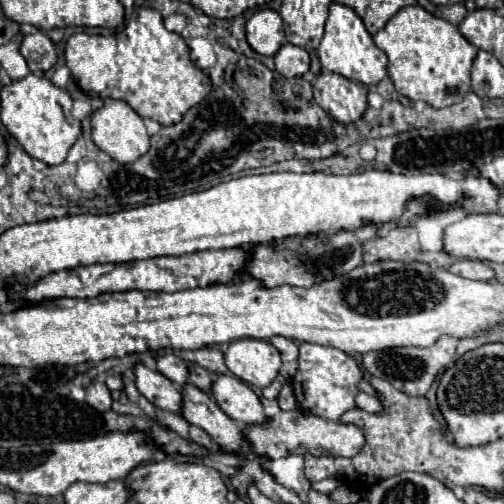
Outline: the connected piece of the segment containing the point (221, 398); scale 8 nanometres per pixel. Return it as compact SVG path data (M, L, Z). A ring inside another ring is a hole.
M217 375L211 385L211 395L215 395L215 401L223 413L241 425L257 425L267 421L259 397L239 377Z

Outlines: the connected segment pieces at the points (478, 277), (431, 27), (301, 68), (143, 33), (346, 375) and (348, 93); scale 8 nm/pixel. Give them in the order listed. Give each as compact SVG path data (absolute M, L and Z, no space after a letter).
M459 259L449 267L449 271L453 275L465 277L465 279L475 279L475 281L491 281L493 279L493 269L477 259Z
M419 5L401 9L379 33L373 35L375 45L389 57L389 77L395 89L411 101L425 101L433 109L461 103L471 91L471 63L479 49L471 45L457 27L445 23Z
M287 43L275 53L275 69L287 79L299 77L309 71L309 53L301 47Z
M151 7L137 9L124 28L113 35L87 33L71 35L65 45L65 61L67 61L67 67L73 75L73 79L85 91L85 95L99 97L99 99L107 99L107 97L121 99L121 101L129 103L139 117L153 119L161 125L177 123L189 111L189 107L201 103L211 93L211 79L207 73L193 67L193 61L189 59L189 47L183 41L183 37L167 31L163 25L161 13Z
M301 343L299 345L299 369L293 377L293 391L297 403L303 411L337 421L345 411L355 409L355 395L359 393L357 383L361 381L361 367L359 361L335 347L315 345L315 343Z
M321 73L313 85L317 105L335 121L351 125L367 109L367 87L337 73Z

